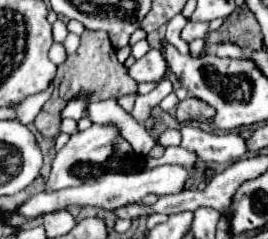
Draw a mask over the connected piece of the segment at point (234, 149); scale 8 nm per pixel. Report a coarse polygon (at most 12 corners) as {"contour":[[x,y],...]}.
{"contour":[[181,125],[181,147],[197,163],[233,163],[247,155],[239,133]]}

